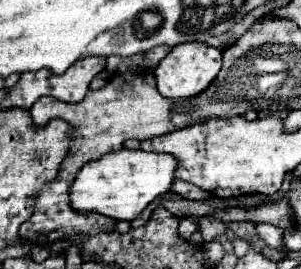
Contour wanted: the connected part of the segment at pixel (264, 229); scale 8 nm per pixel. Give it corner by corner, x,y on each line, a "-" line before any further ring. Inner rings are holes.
255,223
255,231
257,235
269,245
269,247
281,247
281,235
283,231
275,225
269,225
269,223

